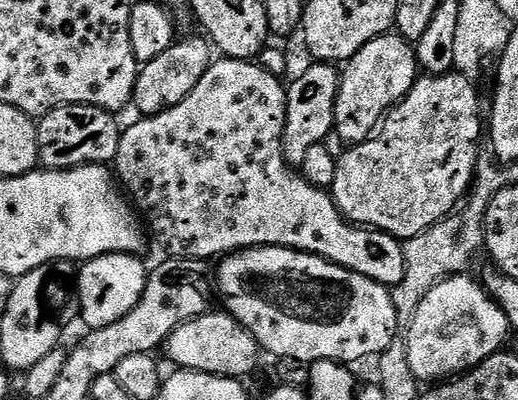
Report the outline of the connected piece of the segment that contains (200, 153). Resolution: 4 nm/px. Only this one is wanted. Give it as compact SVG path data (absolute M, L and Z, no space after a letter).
M223 57L221 60L211 61L210 67L204 72L200 84L176 104L176 108L168 108L159 114L139 117L130 127L122 130L120 148L116 152L112 166L116 171L117 181L121 189L128 195L129 201L136 207L145 229L154 237L154 242L171 258L201 258L203 260L221 259L240 250L253 250L256 246L283 246L289 250L302 250L305 254L315 254L337 266L348 268L360 276L368 276L382 286L392 288L404 280L404 252L402 242L385 234L382 230L363 228L346 221L338 211L334 202L334 195L329 189L313 186L307 178L302 177L295 167L289 165L282 154L282 133L286 123L286 91L283 79L272 72L266 71L257 61L241 58Z

